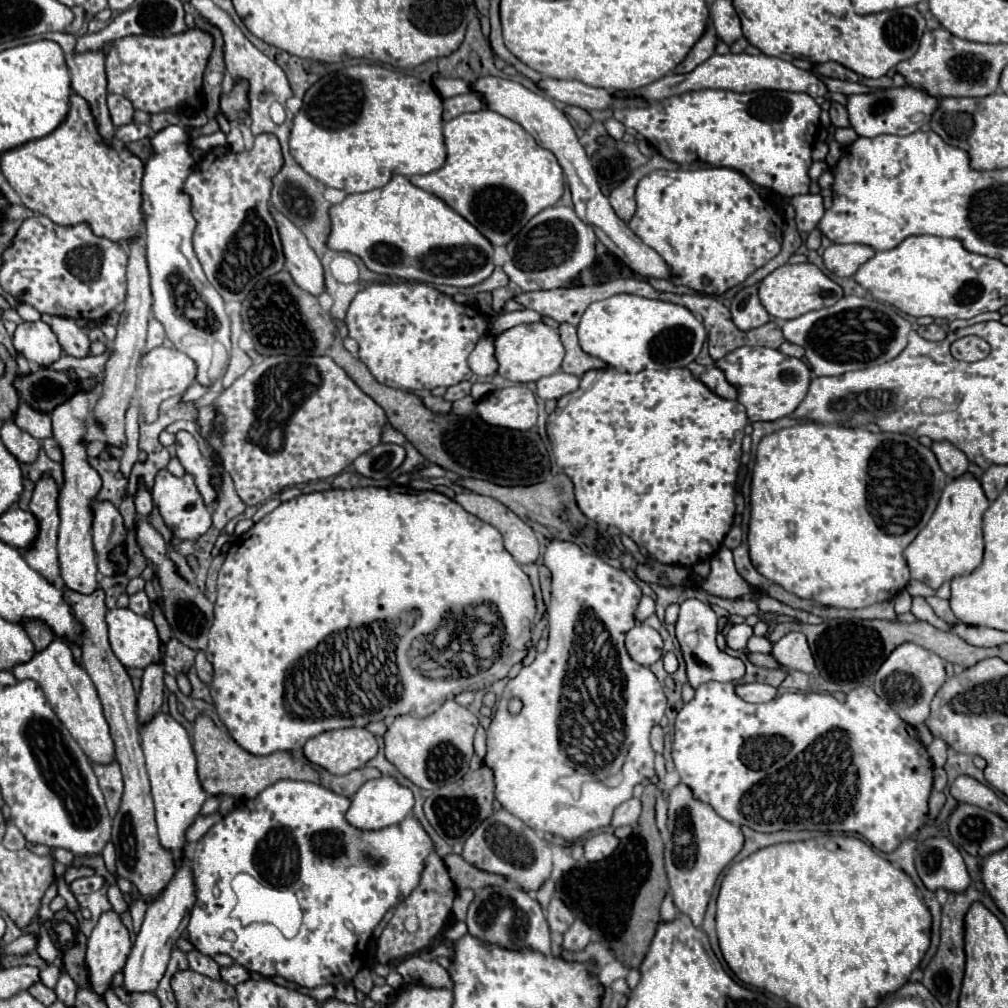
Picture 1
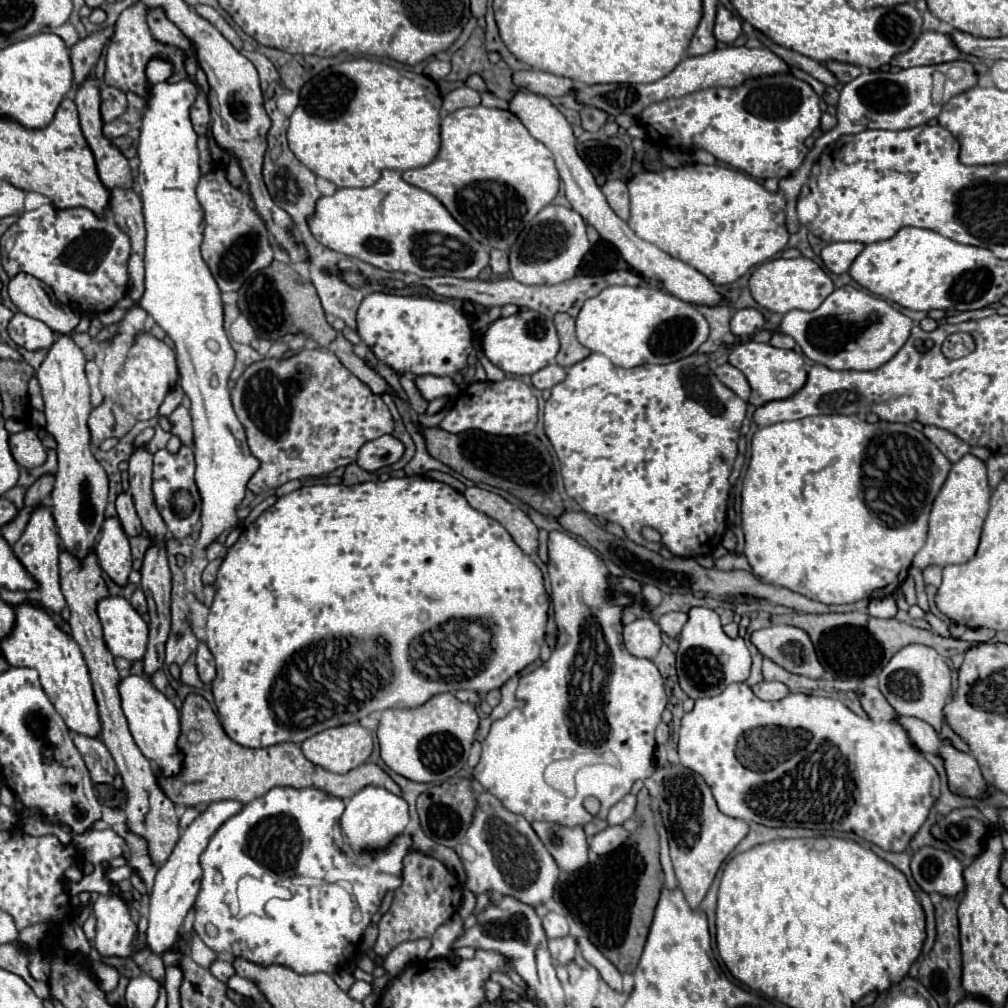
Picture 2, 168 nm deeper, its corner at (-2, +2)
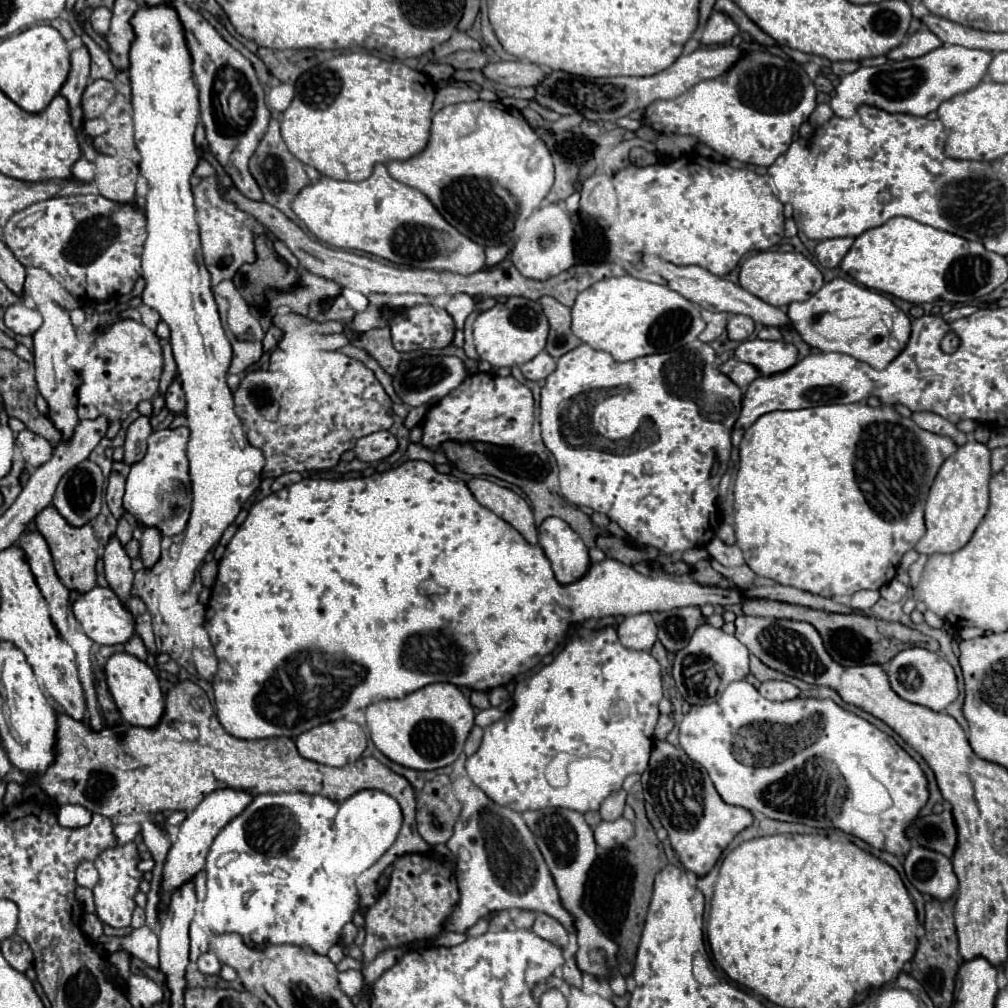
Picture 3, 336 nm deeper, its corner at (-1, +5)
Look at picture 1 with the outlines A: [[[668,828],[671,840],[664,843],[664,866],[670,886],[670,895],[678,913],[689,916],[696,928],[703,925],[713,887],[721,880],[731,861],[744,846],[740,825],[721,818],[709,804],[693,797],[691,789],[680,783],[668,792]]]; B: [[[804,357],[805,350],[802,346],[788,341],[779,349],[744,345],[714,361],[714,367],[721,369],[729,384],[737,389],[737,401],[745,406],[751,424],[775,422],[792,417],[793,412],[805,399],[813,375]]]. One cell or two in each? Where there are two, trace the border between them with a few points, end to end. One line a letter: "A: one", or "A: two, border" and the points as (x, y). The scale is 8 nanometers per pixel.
A: one
B: two, border (777, 349), (792, 357), (803, 359)

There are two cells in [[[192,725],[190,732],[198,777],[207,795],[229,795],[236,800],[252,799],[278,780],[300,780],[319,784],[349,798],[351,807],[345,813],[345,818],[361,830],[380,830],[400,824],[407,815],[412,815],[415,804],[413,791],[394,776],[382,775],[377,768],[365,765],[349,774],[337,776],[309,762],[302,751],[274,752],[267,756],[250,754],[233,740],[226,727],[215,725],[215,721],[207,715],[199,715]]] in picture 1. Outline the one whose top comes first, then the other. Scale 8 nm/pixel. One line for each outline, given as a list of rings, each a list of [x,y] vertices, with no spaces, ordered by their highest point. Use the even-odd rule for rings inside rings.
[[[199,715],[192,725],[190,732],[198,764],[198,777],[207,795],[229,795],[236,800],[252,799],[278,780],[288,779],[313,782],[350,799],[365,782],[382,775],[377,768],[365,765],[349,774],[337,776],[309,762],[302,751],[283,751],[267,756],[255,756],[241,748],[226,727],[215,725],[215,721],[207,715]]]
[[[381,775],[374,780],[368,780],[350,800],[351,807],[345,813],[345,818],[352,826],[361,830],[380,830],[400,824],[407,815],[412,815],[415,804],[413,791],[391,775]]]

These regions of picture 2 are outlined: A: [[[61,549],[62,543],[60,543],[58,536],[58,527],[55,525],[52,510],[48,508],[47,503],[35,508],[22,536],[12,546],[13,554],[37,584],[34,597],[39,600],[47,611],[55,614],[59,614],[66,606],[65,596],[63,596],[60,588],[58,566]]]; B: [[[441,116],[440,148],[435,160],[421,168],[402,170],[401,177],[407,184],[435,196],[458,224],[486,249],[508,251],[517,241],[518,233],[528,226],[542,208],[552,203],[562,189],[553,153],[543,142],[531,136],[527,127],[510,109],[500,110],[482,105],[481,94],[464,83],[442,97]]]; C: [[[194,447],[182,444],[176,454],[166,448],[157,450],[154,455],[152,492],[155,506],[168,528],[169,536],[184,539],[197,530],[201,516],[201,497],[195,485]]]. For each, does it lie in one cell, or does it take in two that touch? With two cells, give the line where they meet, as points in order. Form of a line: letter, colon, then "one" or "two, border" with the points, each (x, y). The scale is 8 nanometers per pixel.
A: one
B: two, border (481, 105), (462, 107), (442, 116)
C: one

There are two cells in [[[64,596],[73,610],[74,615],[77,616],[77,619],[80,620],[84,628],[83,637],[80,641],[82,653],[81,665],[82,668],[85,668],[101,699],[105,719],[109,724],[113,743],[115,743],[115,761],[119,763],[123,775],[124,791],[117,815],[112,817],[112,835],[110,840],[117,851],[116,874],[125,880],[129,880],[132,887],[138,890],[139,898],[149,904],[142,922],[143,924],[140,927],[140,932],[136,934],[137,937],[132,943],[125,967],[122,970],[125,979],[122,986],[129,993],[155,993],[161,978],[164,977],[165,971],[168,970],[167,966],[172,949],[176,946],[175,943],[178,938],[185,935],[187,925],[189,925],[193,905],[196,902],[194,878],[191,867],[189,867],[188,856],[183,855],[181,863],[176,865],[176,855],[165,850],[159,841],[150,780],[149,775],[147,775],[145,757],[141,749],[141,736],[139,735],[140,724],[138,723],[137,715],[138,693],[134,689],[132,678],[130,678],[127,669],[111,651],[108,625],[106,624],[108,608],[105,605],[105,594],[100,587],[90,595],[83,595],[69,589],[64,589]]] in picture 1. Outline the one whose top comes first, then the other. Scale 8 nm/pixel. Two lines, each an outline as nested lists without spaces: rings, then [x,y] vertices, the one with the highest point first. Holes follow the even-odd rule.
[[[101,587],[90,595],[64,589],[64,596],[84,628],[80,641],[81,665],[85,668],[101,699],[105,719],[109,724],[113,743],[115,743],[115,761],[119,763],[123,775],[124,791],[117,815],[112,817],[110,840],[117,851],[116,874],[129,880],[132,887],[138,890],[139,898],[149,904],[157,900],[167,888],[169,881],[177,873],[178,865],[175,862],[176,855],[165,850],[159,841],[150,780],[139,735],[138,693],[134,689],[127,669],[111,651],[106,624],[108,608],[106,608],[105,594]]]
[[[182,856],[177,873],[157,900],[149,903],[139,934],[136,934],[129,956],[123,967],[123,987],[129,993],[155,993],[171,957],[173,947],[180,936],[185,935],[196,902],[196,889],[189,859]]]

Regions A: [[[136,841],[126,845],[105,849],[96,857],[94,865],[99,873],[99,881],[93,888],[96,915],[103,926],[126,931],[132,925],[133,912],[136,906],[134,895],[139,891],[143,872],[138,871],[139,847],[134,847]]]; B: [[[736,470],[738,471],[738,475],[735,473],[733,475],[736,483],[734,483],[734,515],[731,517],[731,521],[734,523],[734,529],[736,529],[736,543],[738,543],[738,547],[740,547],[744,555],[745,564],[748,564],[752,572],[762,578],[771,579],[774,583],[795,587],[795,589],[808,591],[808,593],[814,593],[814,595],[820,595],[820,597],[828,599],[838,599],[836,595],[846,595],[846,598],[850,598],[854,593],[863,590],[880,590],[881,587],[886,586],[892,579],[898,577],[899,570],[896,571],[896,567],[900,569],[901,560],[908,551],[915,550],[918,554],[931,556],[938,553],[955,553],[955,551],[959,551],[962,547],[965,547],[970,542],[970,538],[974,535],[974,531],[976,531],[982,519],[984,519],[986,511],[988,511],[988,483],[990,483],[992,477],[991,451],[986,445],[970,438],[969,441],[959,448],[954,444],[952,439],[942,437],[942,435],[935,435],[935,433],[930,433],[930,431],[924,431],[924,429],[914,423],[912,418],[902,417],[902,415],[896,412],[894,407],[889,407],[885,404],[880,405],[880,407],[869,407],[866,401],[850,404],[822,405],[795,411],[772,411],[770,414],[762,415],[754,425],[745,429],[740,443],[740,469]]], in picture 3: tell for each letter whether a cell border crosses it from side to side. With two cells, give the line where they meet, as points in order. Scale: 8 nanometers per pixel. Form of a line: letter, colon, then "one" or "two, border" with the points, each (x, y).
A: one
B: two, border (959, 448), (939, 467), (929, 487), (924, 503), (925, 532), (915, 543), (915, 549)

